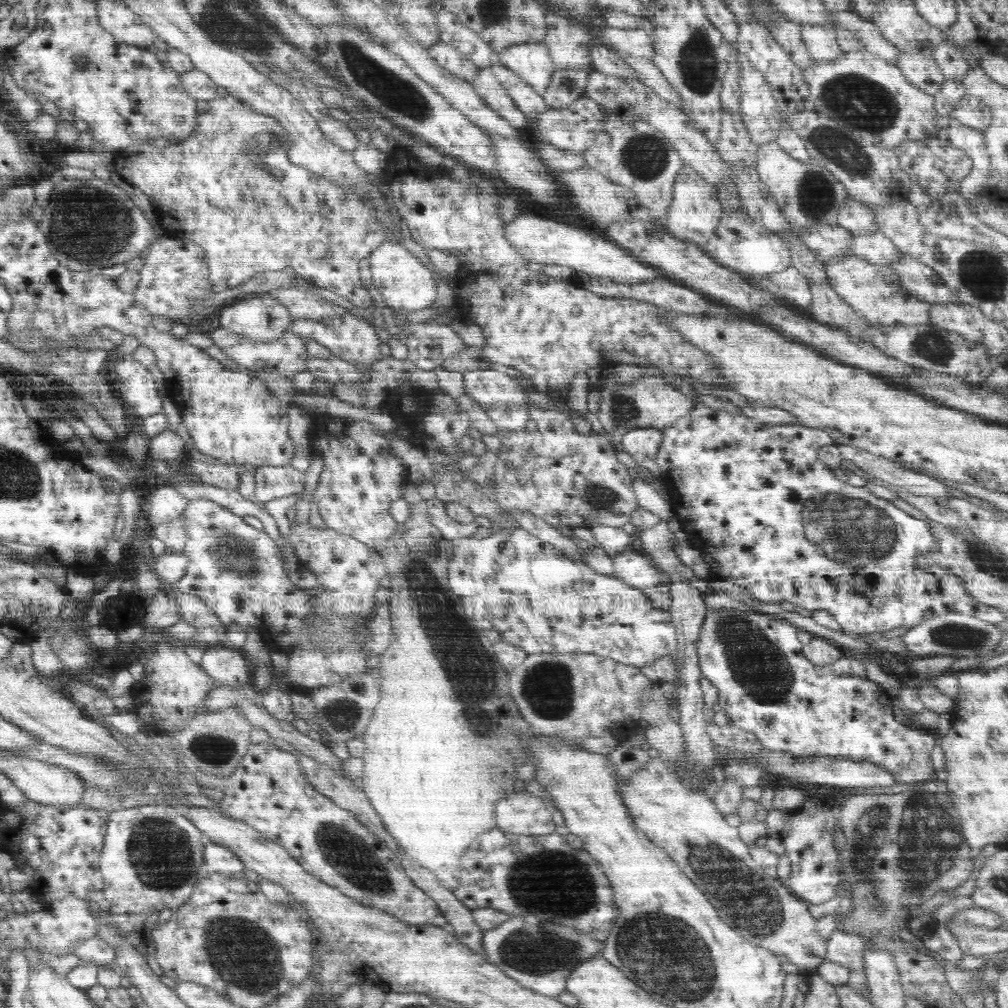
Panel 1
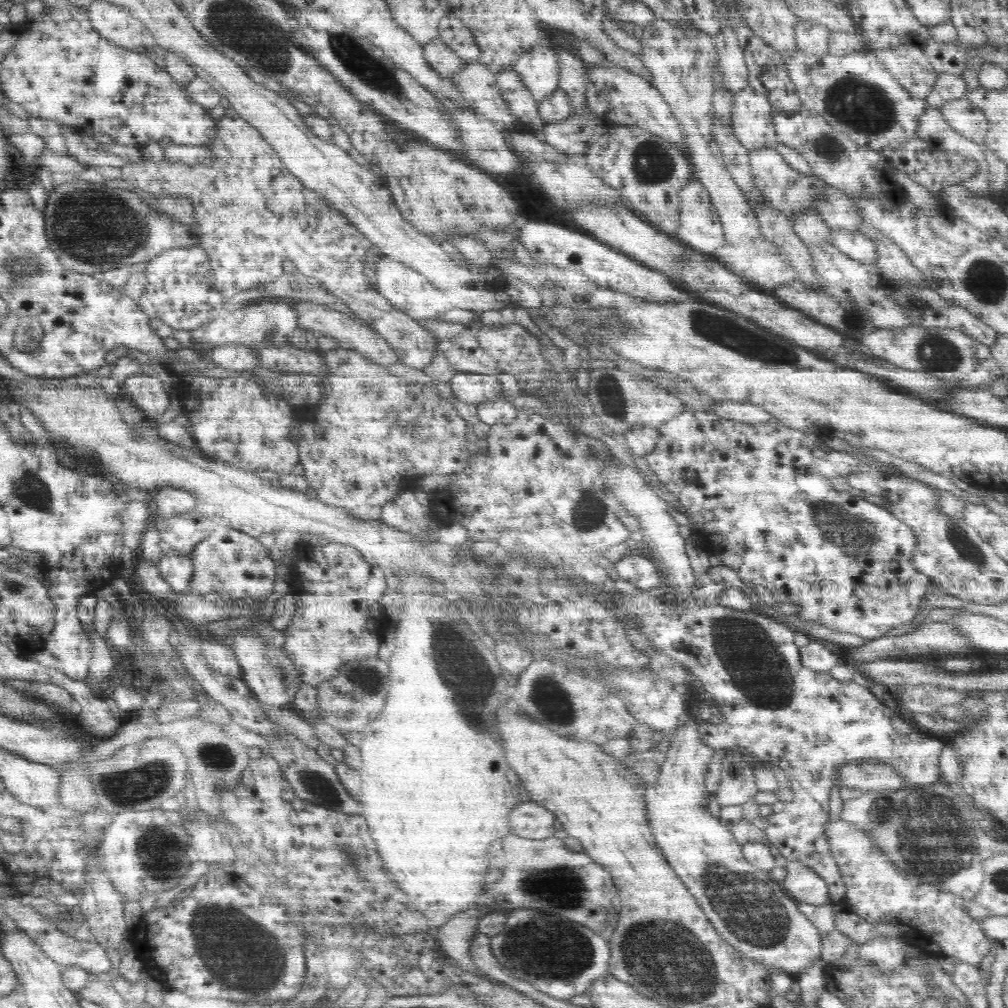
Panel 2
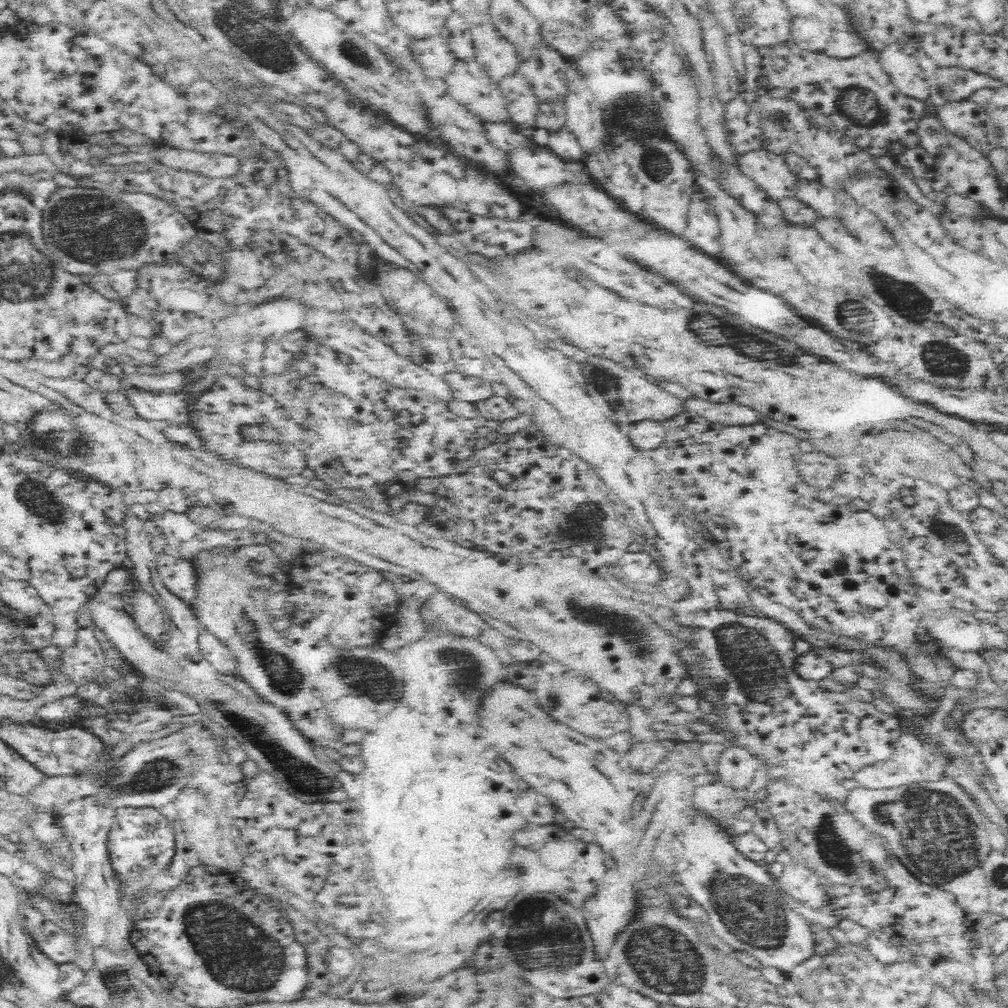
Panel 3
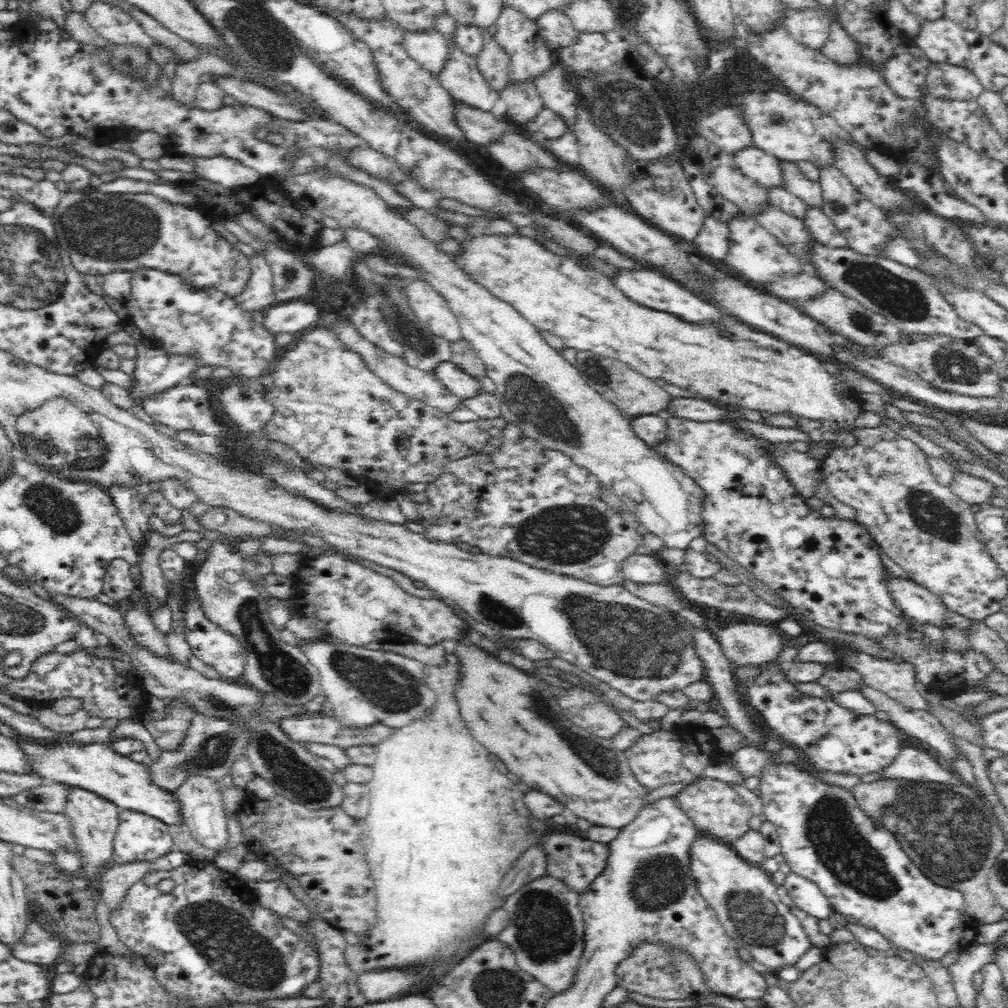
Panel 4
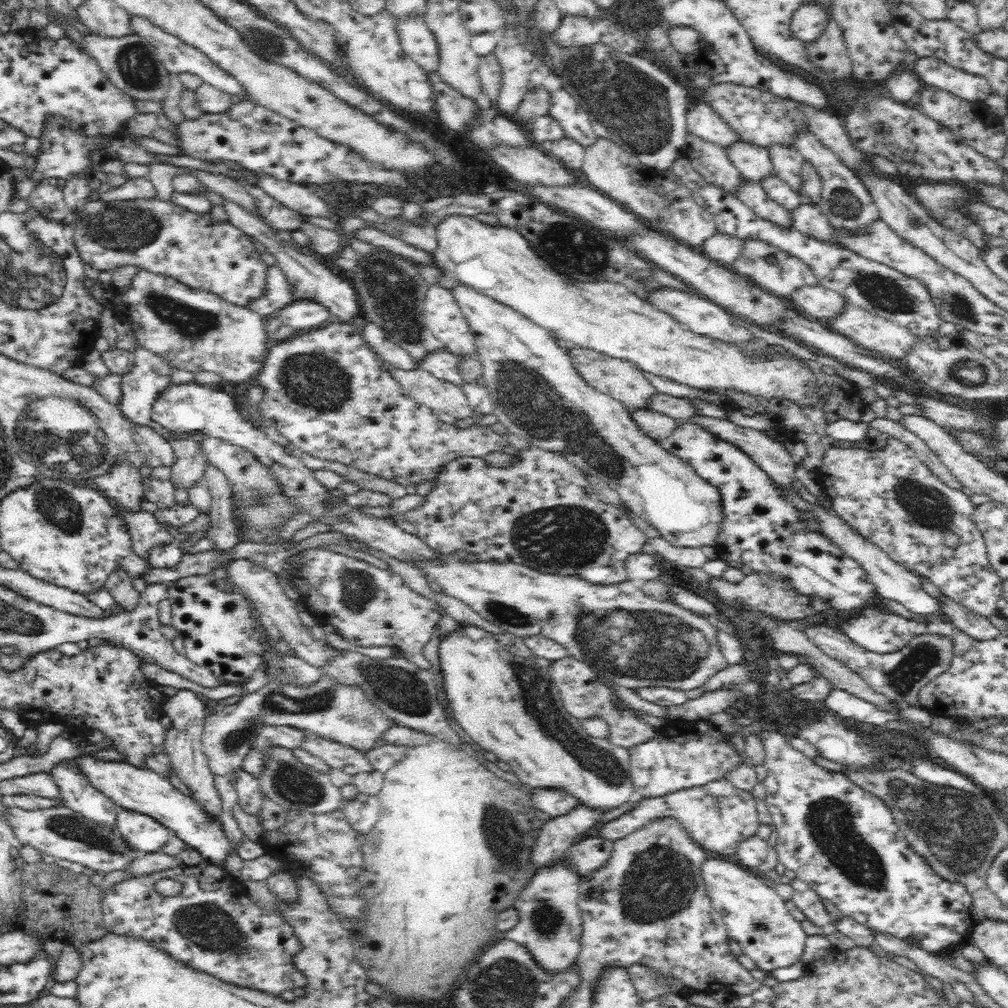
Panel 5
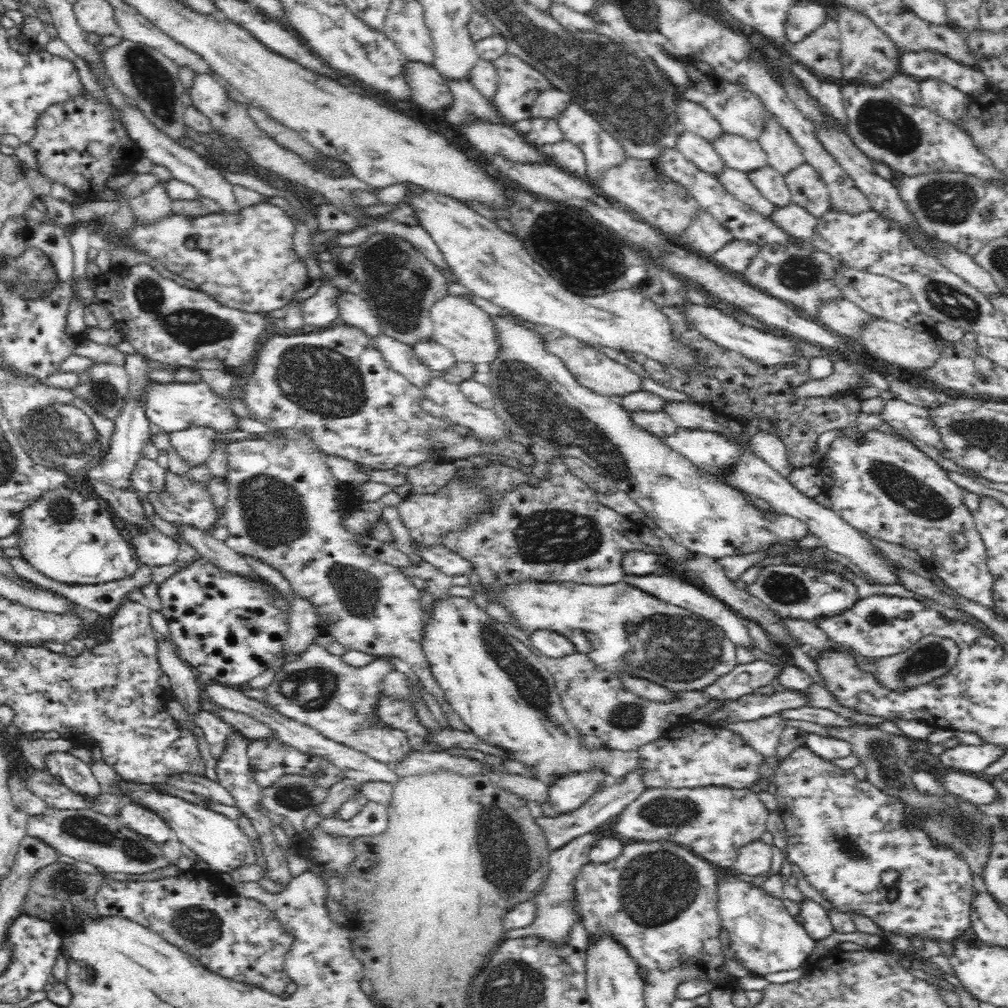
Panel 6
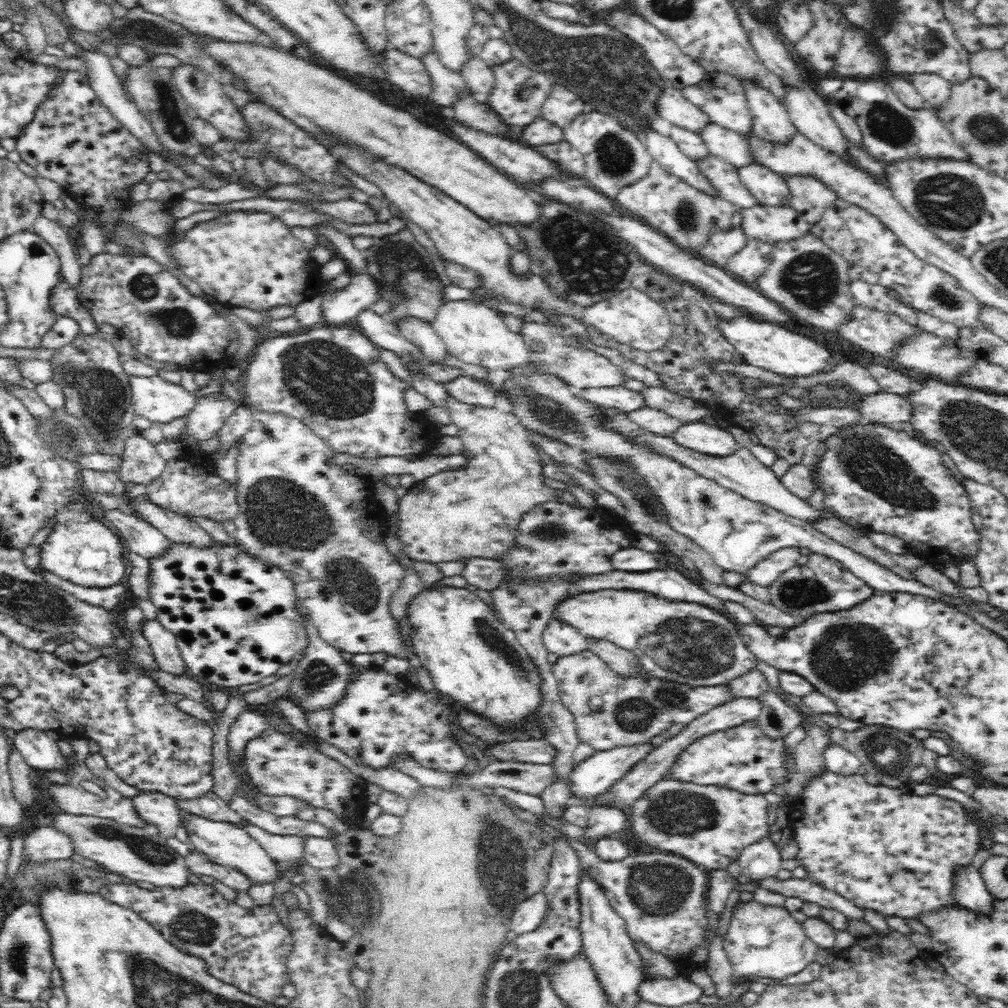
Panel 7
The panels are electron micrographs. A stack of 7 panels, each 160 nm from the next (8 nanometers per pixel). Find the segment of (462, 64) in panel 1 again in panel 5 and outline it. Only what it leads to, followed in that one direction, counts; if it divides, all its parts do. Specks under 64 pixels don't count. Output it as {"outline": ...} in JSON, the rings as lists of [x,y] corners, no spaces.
{"outline":[[[410,16],[397,21],[403,51],[426,72],[435,72],[440,64],[440,49],[436,35],[422,16]]]}

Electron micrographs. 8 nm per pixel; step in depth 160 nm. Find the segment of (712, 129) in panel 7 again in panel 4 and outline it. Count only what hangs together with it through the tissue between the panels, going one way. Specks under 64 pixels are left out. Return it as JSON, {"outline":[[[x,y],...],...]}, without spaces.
{"outline":[[[756,146],[733,154],[734,162],[742,174],[764,188],[778,188],[784,184],[782,161]]]}

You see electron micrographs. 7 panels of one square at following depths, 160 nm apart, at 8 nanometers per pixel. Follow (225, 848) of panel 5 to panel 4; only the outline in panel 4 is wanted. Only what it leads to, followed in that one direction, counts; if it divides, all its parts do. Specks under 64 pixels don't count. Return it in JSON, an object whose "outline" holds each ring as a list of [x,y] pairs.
{"outline":[[[14,734],[17,745],[26,755],[34,772],[41,776],[42,780],[47,782],[66,784],[70,787],[85,789],[94,795],[99,795],[102,799],[118,806],[120,809],[134,810],[158,818],[166,825],[182,825],[180,813],[178,813],[178,800],[175,794],[158,789],[158,786],[152,785],[148,781],[147,768],[141,760],[134,761],[126,753],[126,748],[121,748],[118,753],[114,752],[108,743],[84,744],[76,739],[60,738],[53,741],[37,741]]]}

